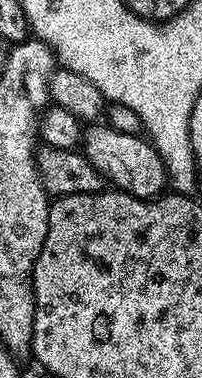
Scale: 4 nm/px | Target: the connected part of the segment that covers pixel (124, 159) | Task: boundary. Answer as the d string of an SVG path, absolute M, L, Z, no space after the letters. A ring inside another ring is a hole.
M91 124L83 131L81 153L110 182L114 189L135 198L158 198L168 189L167 169L146 137L117 132L109 124Z

